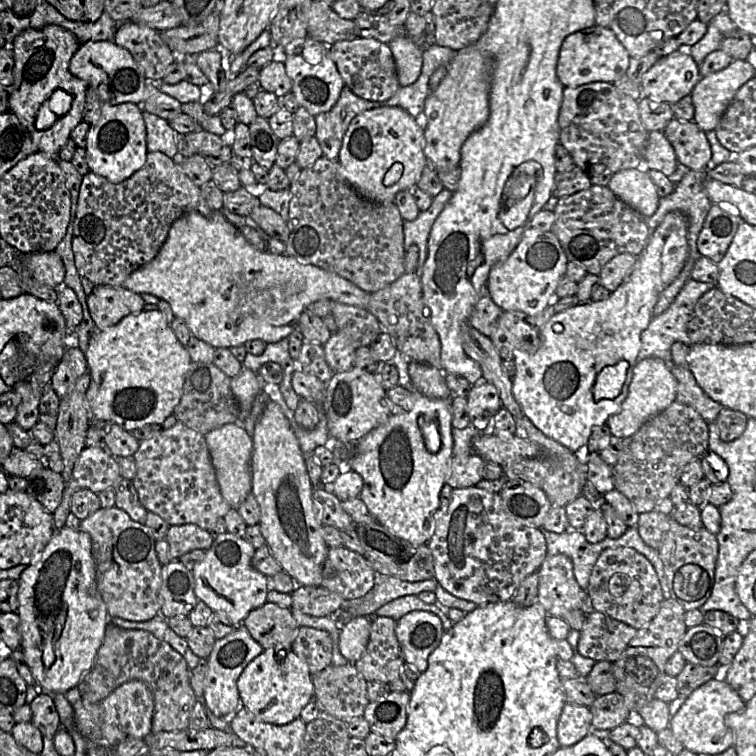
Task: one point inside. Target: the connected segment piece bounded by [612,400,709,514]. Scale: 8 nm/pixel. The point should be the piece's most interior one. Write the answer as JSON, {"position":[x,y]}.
{"position":[652,460]}

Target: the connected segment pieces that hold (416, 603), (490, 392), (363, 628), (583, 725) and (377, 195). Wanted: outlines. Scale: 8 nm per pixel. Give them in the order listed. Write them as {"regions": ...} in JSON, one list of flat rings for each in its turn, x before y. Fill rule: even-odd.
{"regions":[[[416,595,403,596,386,603,375,612,374,619,377,617,390,617,398,621,411,611,427,611,438,616,442,622,443,631,445,632,454,625,447,616,446,608,441,608,437,601,433,604,426,604]],[[483,380,473,384,467,398,467,406,471,425,480,433,491,434,492,419,502,407,496,387]],[[369,617,353,618,340,629,339,650,349,661,358,661,366,650,370,638,371,621]],[[566,703,557,725,560,747,573,746,584,739,592,728,592,713,589,707]],[[385,106,366,110,352,119,344,135,342,146,338,156,338,162,342,167,342,175,353,186,353,188,364,198,377,203,393,203,396,194,405,189,411,190,416,186,423,169,428,164,428,159,424,154,425,139,423,134,423,123,421,119,415,119,406,110,398,106]]]}

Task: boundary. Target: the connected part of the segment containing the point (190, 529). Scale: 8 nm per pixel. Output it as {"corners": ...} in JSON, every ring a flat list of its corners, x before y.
{"corners":[[195,524,172,525,165,539,169,544,170,560,179,560,182,555,193,550,206,551,214,540,212,532]]}

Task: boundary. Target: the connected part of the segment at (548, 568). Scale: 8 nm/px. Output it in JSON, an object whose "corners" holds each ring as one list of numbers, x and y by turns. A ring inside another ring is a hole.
{"corners":[[564,554,547,555,538,569,538,602,547,616,564,617,589,603,587,590,577,583,573,563]]}

